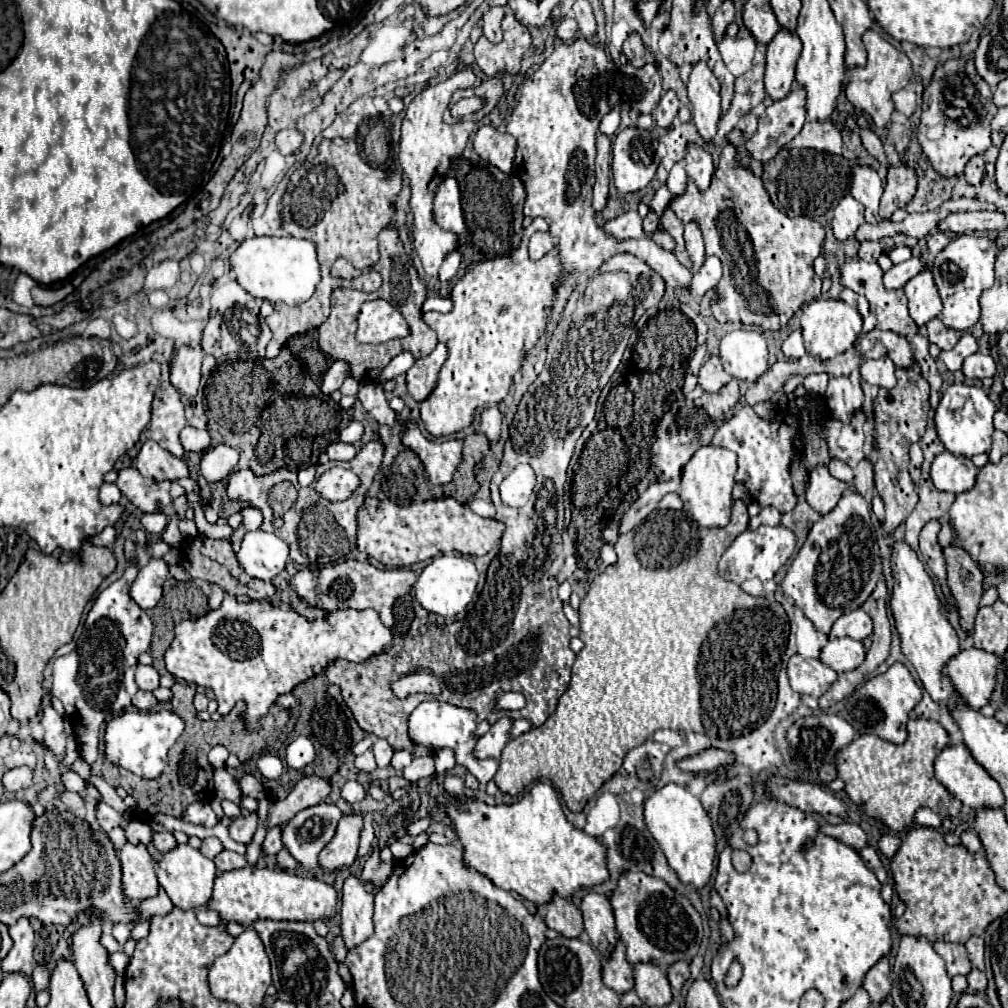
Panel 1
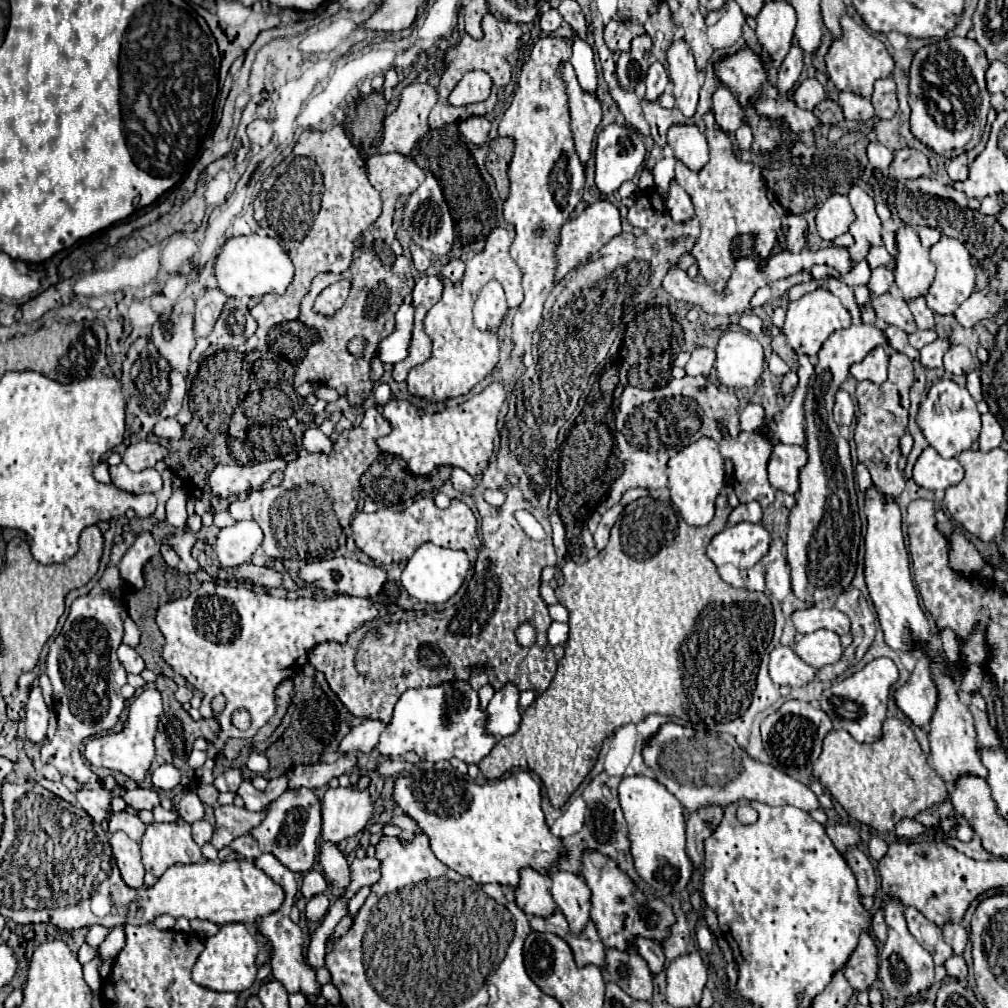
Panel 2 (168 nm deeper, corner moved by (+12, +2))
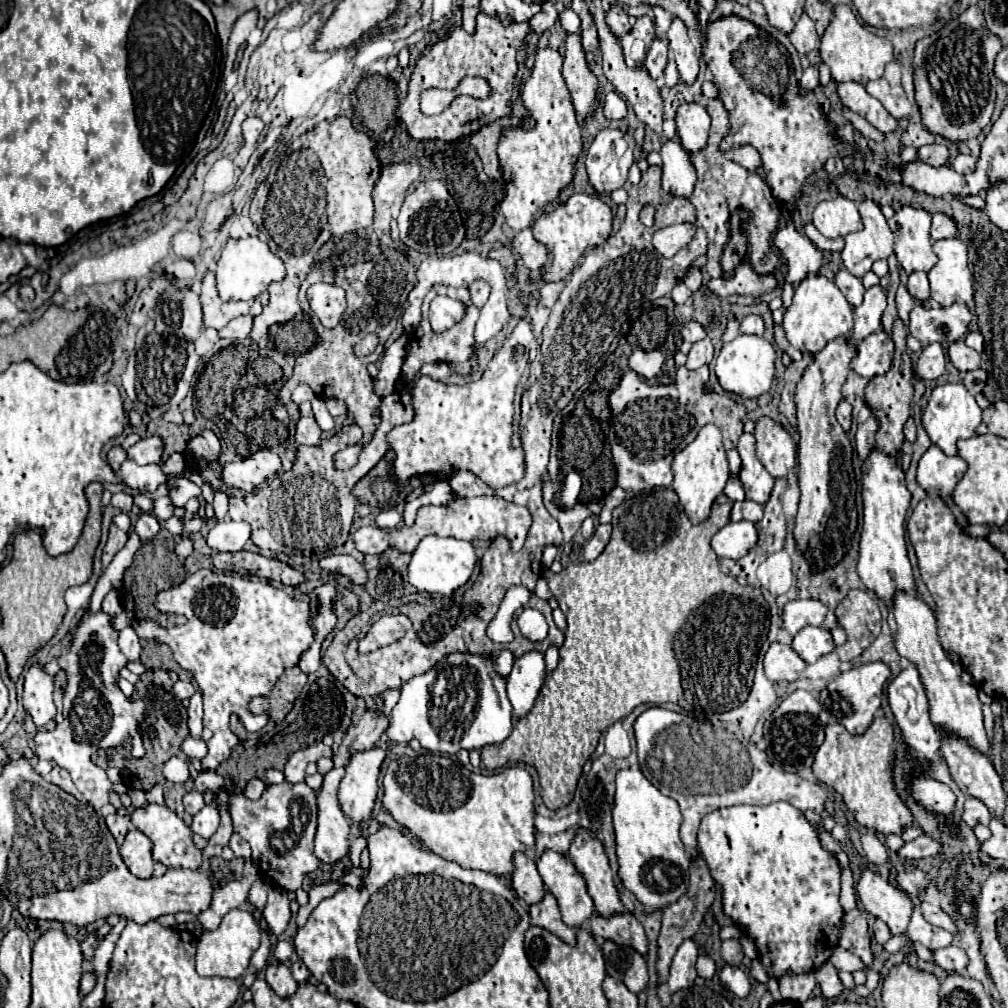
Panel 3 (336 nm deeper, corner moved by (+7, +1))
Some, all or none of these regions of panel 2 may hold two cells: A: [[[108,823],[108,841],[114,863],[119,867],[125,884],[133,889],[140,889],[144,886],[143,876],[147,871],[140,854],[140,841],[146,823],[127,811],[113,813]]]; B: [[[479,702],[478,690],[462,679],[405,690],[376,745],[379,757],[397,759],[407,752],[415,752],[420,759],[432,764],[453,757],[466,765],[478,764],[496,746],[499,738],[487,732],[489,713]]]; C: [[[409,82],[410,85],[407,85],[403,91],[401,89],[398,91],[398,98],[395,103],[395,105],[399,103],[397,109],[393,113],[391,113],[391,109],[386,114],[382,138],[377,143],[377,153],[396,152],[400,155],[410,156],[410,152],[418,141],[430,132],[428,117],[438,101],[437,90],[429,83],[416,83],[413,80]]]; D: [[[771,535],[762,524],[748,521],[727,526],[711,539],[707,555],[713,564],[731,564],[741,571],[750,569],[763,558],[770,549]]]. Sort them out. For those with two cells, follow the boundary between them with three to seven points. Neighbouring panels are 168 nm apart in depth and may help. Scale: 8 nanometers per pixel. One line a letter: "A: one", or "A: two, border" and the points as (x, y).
A: two, border (108, 836), (119, 829), (139, 842)
B: one
C: one
D: one

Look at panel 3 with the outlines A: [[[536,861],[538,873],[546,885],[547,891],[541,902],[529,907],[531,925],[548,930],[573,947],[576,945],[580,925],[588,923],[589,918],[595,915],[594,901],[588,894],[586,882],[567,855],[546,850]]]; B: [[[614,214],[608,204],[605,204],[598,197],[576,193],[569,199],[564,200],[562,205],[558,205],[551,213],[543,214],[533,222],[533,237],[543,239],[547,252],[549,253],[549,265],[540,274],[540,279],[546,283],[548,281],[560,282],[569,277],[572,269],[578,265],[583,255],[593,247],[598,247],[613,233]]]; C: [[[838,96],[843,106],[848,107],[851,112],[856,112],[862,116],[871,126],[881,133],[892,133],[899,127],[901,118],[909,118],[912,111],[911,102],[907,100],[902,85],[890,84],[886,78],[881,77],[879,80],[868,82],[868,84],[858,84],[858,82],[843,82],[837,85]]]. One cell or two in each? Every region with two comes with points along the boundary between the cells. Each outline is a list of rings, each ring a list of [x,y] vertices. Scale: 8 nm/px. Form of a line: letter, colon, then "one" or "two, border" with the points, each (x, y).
A: two, border (546, 891), (556, 900), (561, 919), (570, 926), (578, 927)
B: one
C: two, border (864, 85), (863, 87), (898, 120)

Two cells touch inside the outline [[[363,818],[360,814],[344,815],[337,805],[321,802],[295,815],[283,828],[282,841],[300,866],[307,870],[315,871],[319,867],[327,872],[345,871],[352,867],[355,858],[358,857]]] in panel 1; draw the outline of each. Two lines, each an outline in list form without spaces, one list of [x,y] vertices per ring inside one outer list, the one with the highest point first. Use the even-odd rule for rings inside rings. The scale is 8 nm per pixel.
[[[327,802],[303,809],[284,826],[284,847],[300,866],[315,871],[318,855],[333,840],[343,815],[337,805]]]
[[[356,814],[343,815],[339,820],[333,840],[320,851],[317,867],[327,872],[350,869],[355,862],[363,830],[364,817]]]

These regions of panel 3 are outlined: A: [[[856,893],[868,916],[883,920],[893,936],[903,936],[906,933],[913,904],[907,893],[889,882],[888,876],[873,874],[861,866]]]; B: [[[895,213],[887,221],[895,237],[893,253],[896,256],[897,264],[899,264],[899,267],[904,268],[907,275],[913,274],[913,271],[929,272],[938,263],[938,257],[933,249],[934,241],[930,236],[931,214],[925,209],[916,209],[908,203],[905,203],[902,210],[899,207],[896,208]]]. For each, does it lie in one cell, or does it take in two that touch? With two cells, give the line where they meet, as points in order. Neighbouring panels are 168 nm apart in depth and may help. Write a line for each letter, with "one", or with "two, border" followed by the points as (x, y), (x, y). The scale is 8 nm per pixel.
A: one
B: one

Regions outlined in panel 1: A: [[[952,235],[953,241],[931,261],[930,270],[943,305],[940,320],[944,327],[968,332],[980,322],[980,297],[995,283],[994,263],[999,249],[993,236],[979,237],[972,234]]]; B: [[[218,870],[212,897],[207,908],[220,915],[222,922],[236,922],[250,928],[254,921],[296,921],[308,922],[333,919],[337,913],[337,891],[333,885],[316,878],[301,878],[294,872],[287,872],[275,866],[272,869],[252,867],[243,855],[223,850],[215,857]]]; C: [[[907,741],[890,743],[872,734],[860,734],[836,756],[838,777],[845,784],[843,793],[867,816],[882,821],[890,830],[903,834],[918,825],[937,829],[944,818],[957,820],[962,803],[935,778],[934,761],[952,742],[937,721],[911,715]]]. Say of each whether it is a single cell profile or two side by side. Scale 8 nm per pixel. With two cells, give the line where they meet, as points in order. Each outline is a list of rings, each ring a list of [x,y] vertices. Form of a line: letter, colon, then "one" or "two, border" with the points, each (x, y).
A: one
B: two, border (248, 864), (241, 868), (219, 873)
C: two, border (943, 818), (928, 806), (921, 806), (914, 813), (913, 821), (915, 824)

